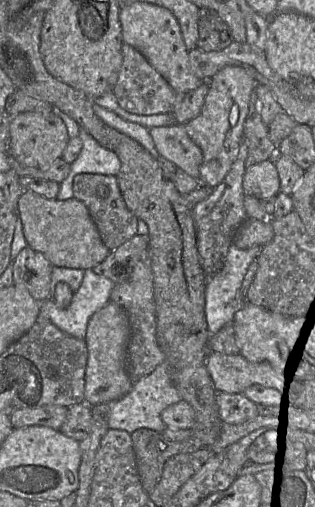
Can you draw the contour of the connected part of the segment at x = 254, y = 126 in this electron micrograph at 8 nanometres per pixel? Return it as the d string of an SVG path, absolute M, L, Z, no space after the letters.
M254 91L244 124L244 142L247 145L246 168L268 160L275 153L275 144L269 138L268 127L263 124L258 112L258 100Z

